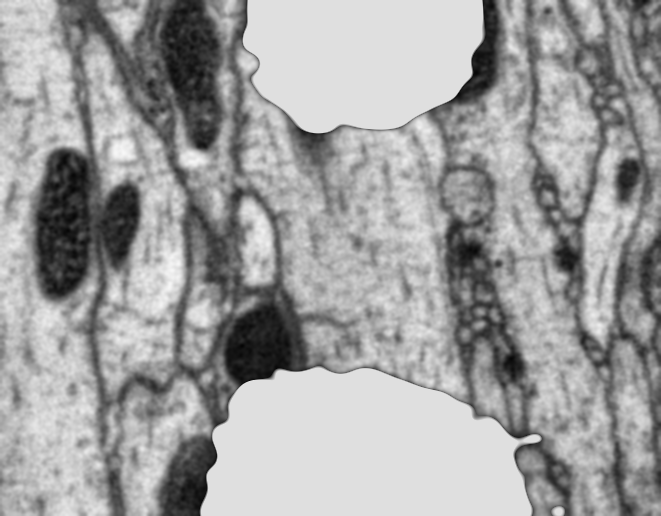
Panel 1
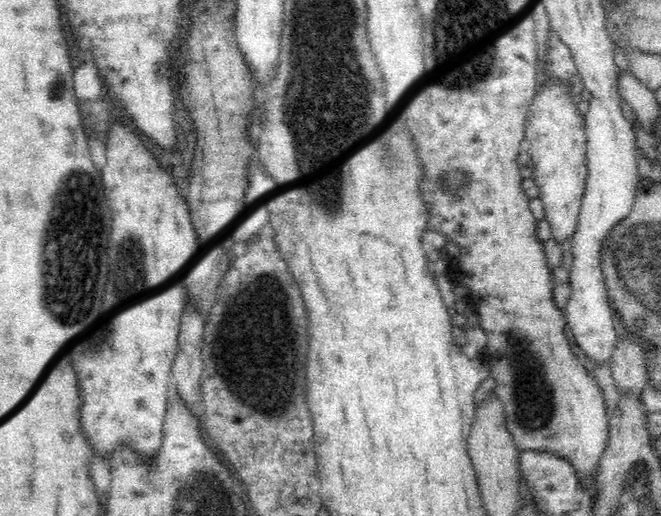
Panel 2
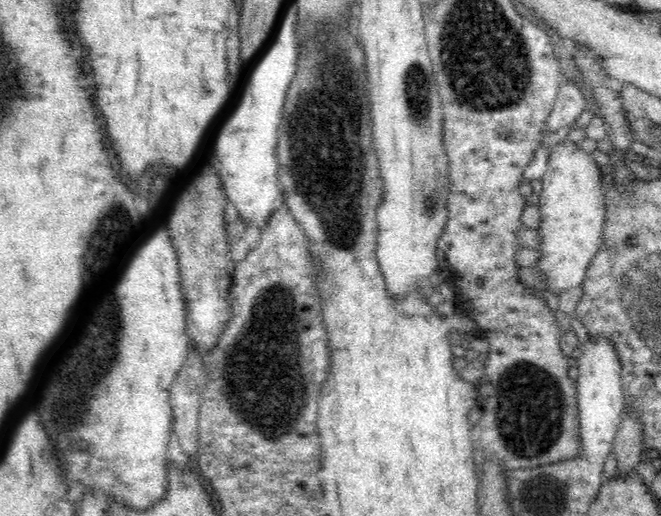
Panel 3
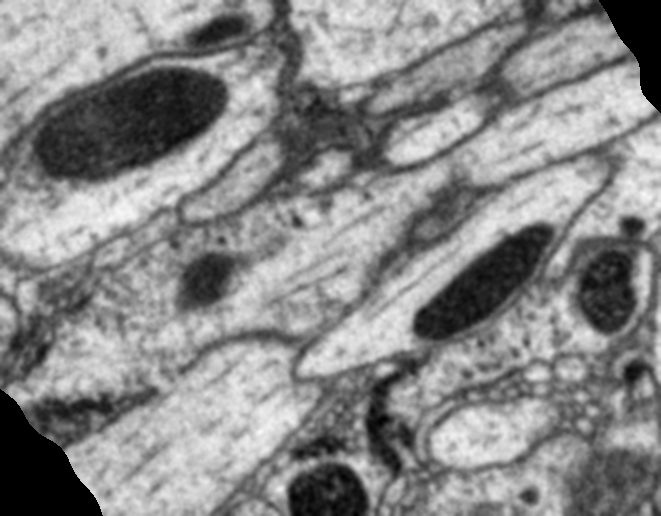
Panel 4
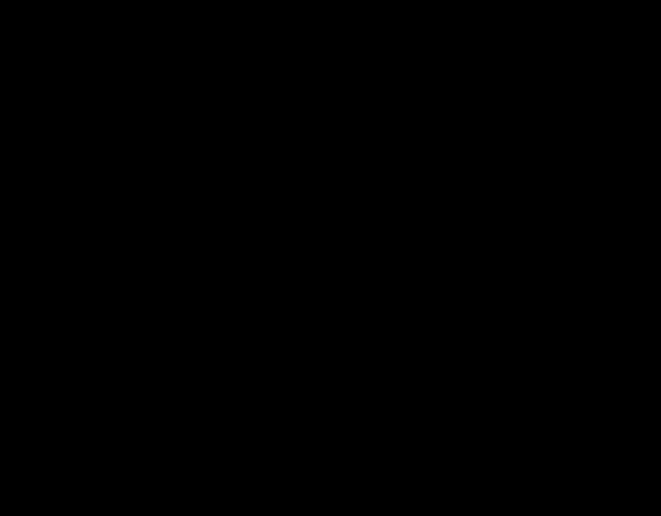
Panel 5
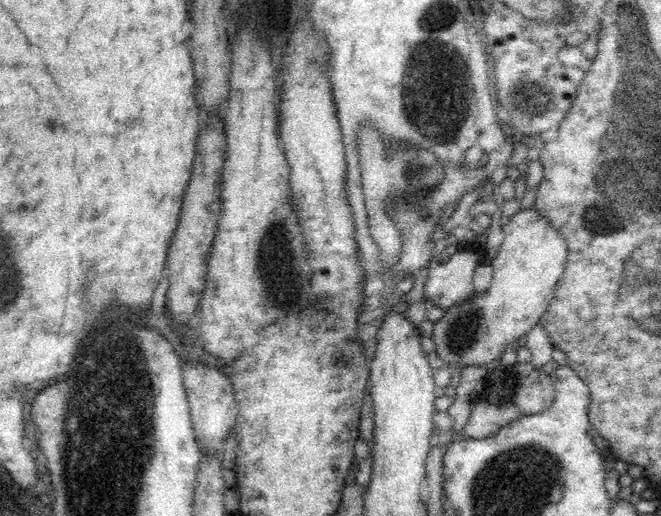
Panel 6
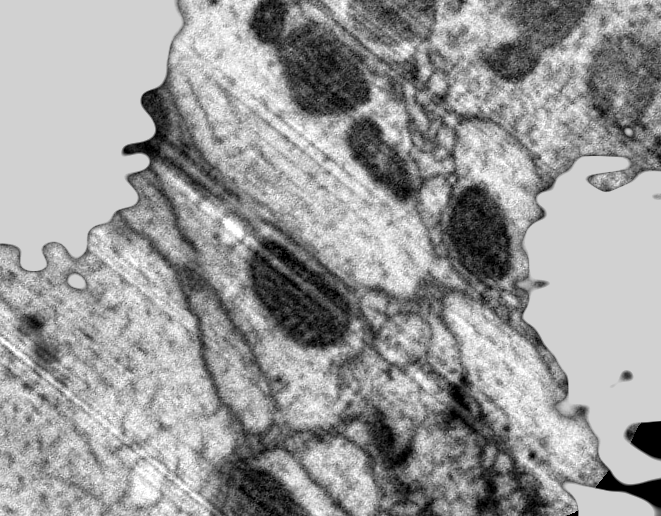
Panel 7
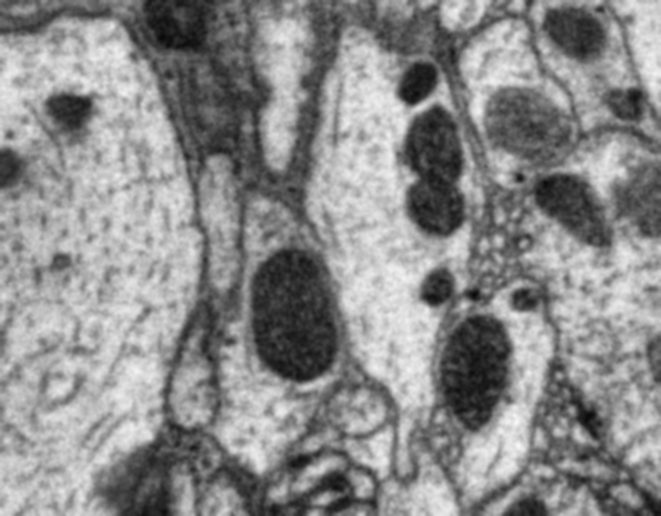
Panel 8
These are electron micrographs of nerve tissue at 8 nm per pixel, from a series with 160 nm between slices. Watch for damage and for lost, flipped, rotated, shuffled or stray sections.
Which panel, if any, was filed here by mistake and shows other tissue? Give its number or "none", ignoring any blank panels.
none

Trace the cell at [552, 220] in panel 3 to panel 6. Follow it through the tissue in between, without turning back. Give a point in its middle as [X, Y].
[476, 332]

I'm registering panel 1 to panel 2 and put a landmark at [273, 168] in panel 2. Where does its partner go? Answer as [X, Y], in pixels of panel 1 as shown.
[261, 155]

